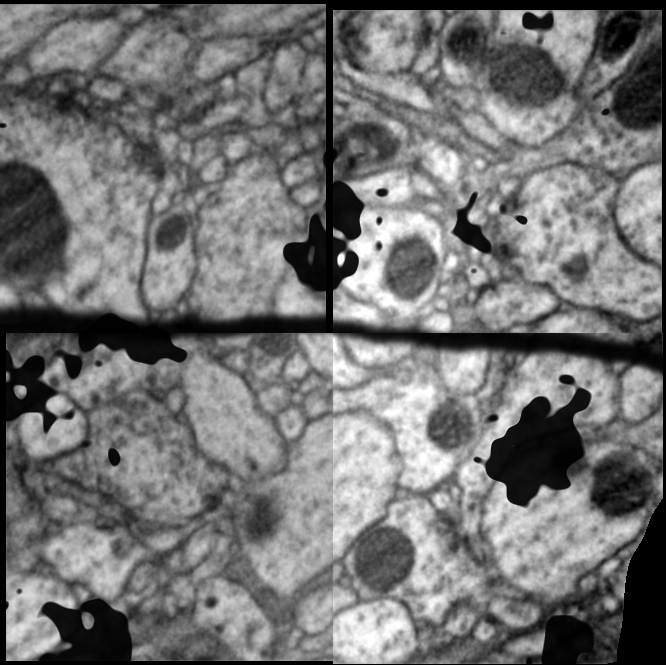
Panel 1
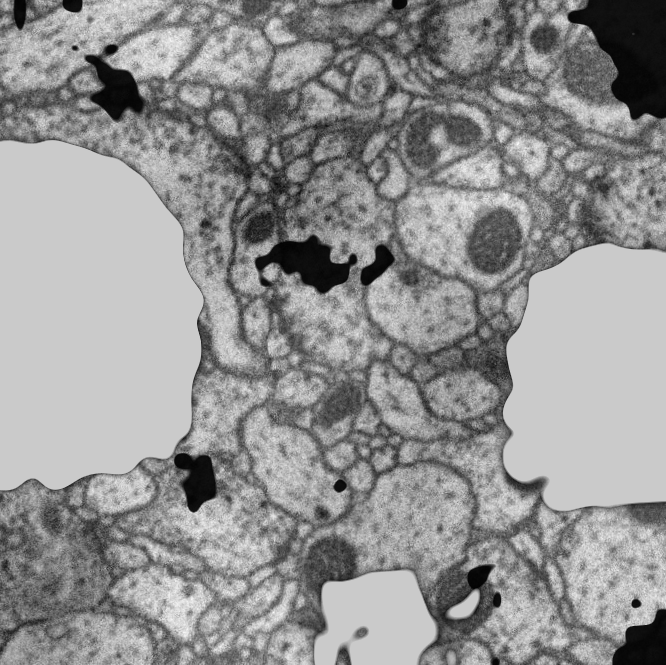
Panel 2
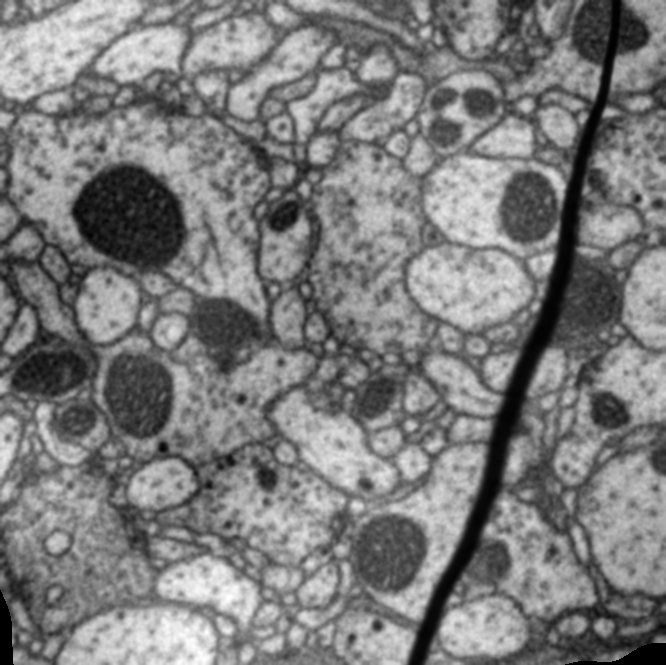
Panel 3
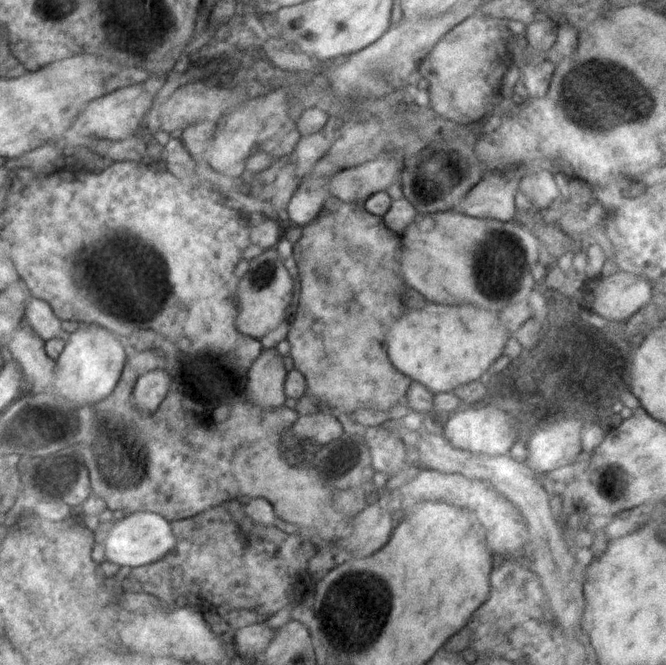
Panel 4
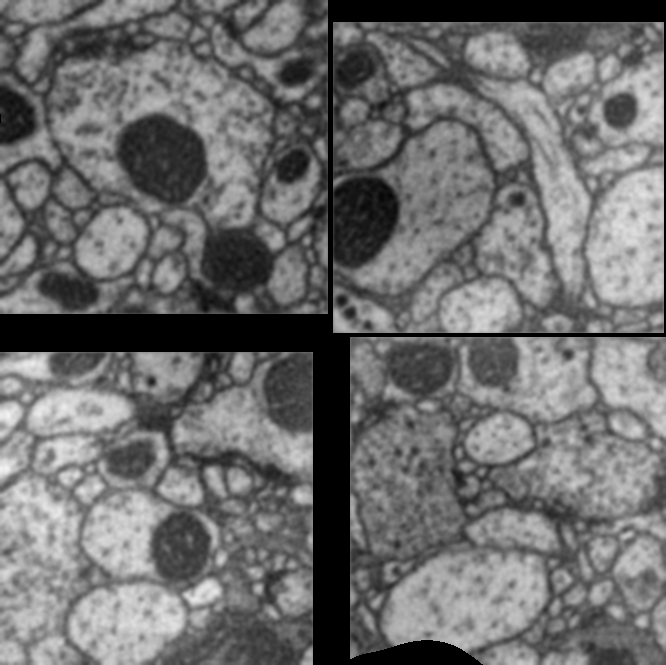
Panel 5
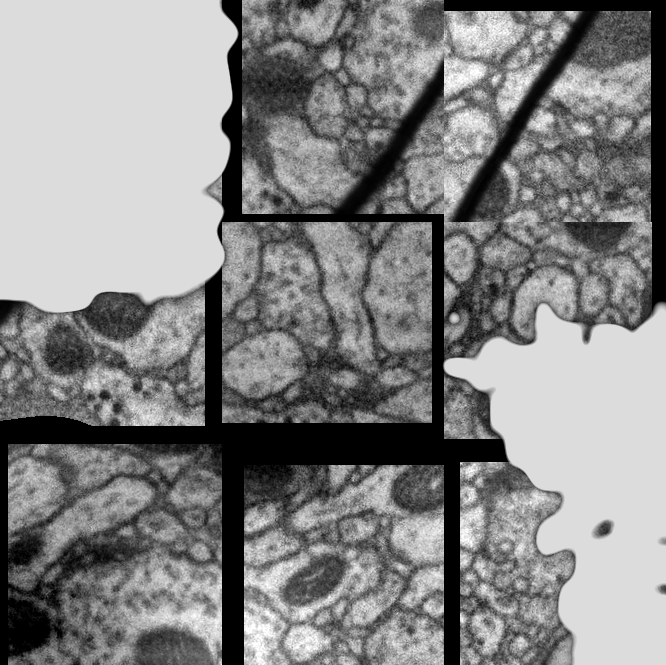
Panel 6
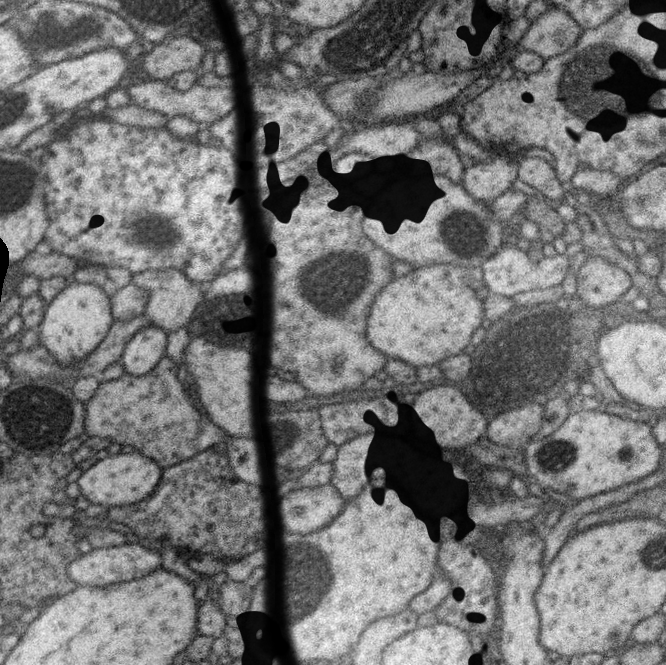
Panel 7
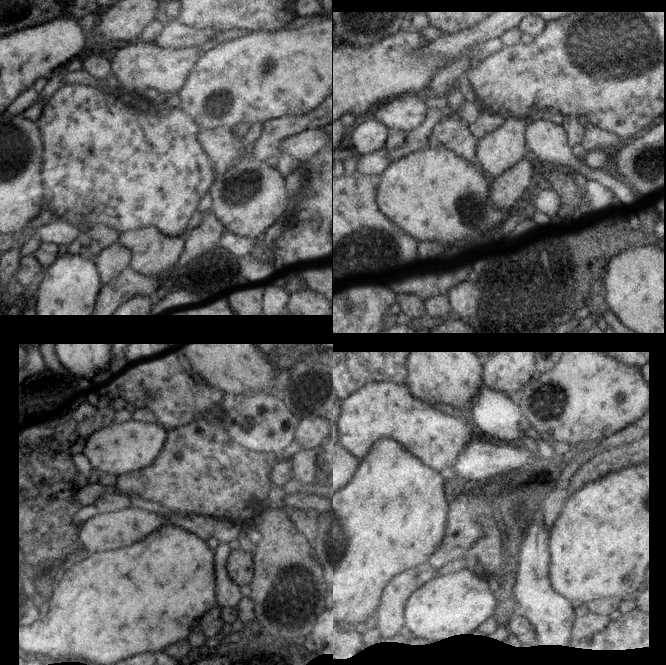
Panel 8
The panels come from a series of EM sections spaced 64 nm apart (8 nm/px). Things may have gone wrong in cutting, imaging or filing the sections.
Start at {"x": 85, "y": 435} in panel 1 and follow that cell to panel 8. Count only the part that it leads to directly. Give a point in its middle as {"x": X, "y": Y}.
{"x": 128, "y": 447}

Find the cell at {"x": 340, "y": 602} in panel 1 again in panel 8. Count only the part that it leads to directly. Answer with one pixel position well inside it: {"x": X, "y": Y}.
{"x": 391, "y": 611}

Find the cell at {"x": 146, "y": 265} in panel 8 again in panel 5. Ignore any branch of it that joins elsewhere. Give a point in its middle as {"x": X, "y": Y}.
{"x": 196, "y": 233}

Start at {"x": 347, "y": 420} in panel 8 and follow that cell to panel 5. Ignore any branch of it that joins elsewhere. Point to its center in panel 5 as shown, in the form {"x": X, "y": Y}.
{"x": 504, "y": 143}

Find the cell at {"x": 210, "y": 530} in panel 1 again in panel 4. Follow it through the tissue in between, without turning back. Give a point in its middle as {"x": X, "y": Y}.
{"x": 292, "y": 651}

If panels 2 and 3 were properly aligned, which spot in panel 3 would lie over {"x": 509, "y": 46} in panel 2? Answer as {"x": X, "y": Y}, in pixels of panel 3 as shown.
{"x": 521, "y": 13}

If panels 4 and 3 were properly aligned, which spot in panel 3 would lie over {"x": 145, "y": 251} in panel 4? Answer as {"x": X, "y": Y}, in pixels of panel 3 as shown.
{"x": 158, "y": 195}

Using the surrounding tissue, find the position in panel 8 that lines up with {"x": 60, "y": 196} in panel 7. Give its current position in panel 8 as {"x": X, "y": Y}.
{"x": 48, "y": 163}

